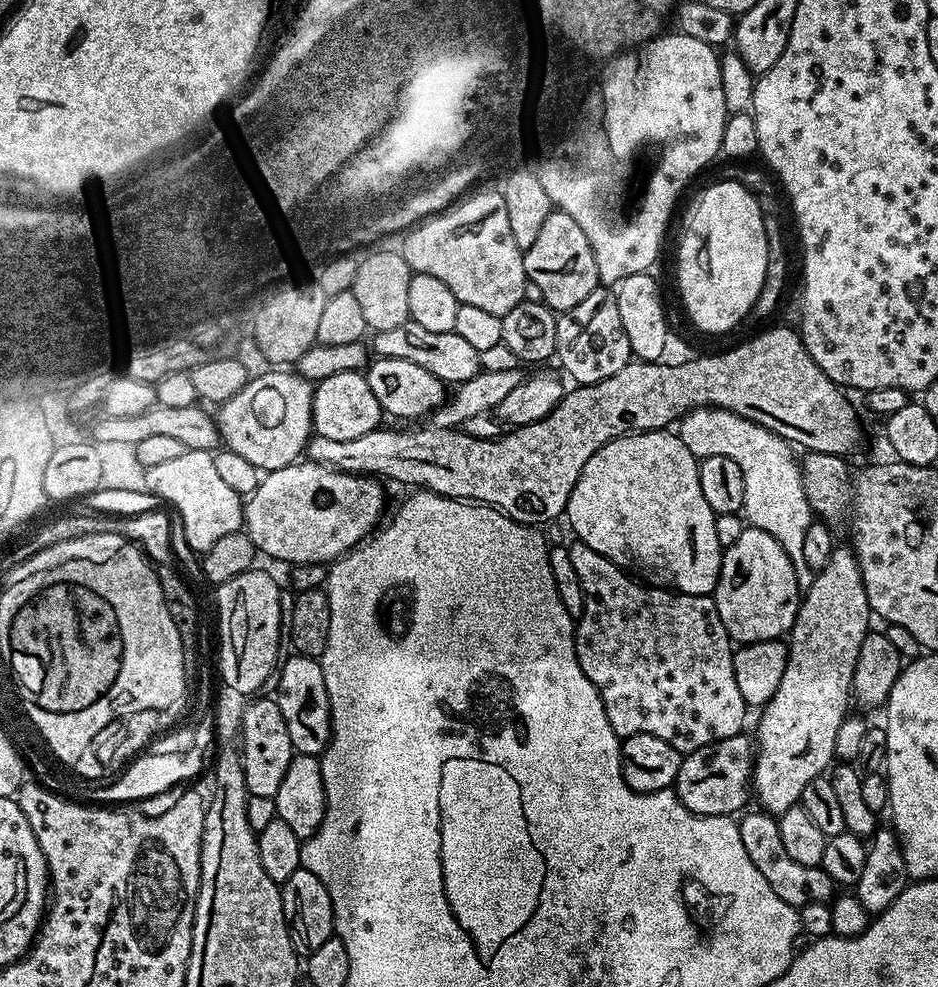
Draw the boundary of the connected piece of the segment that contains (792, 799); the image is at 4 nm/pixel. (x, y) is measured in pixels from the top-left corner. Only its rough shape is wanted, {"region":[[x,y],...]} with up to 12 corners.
{"region":[[833,547],[759,713],[752,792],[779,814],[825,775],[870,631]]}

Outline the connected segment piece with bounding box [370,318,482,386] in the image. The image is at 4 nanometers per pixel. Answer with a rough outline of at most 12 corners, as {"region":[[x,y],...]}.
{"region":[[411,318],[371,337],[377,357],[402,358],[455,386],[482,371],[457,332]]}

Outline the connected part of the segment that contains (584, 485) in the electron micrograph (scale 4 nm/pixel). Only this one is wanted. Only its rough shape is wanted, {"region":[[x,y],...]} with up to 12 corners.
{"region":[[634,432],[582,466],[566,521],[652,586],[712,596],[698,458]]}

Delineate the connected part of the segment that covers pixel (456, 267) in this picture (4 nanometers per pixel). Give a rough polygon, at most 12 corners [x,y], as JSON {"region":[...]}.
{"region":[[499,190],[405,231],[413,273],[501,317],[525,299]]}

